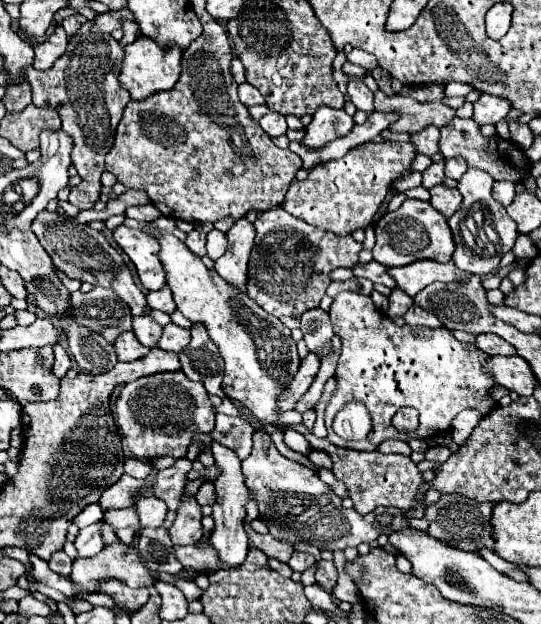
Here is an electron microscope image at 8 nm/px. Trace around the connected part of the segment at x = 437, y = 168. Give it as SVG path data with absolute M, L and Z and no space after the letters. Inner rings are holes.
M444 161L440 163L432 163L426 171L422 171L422 187L432 189L434 185L442 183L444 179Z

